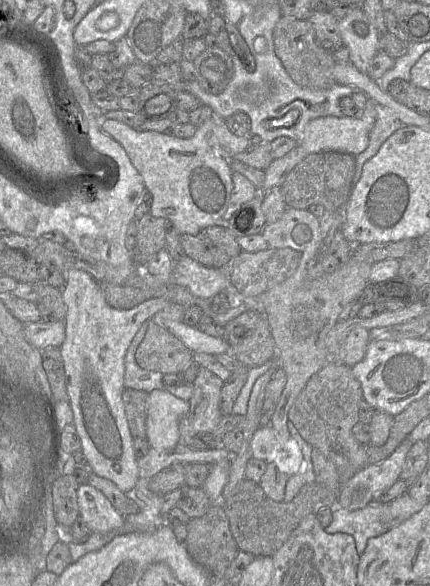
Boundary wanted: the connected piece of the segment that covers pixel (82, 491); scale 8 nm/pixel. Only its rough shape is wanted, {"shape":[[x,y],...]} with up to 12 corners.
{"shape":[[80,484],[80,516],[92,533],[124,525],[124,516],[94,486]]}

